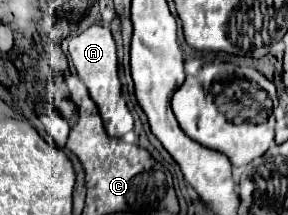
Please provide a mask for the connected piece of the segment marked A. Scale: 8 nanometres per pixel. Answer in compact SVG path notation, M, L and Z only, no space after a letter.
M91 25L81 35L75 35L69 39L69 55L73 59L77 75L89 89L89 95L99 109L107 135L123 137L127 131L133 129L133 117L121 95L121 83L119 83L119 75L117 75L117 47L111 37L111 31L103 25Z

